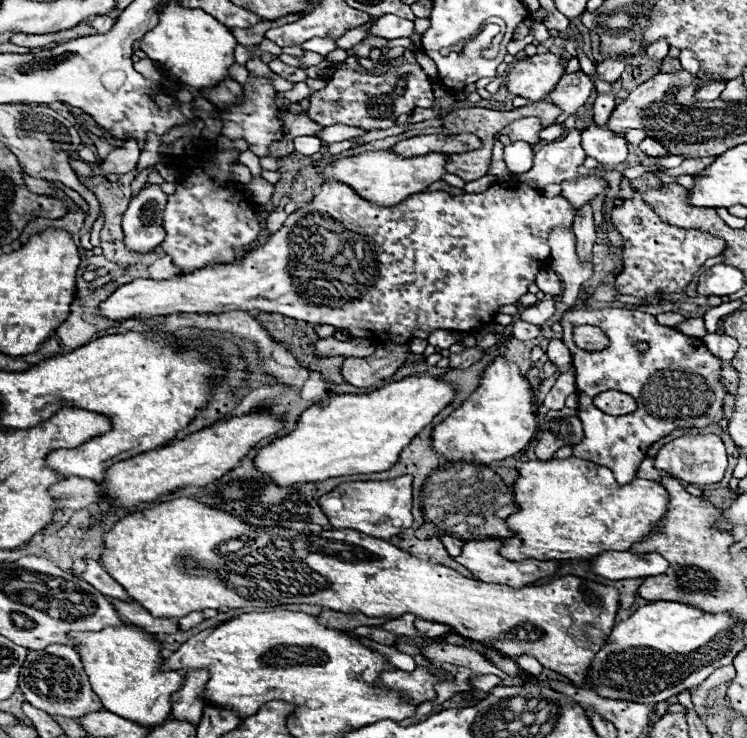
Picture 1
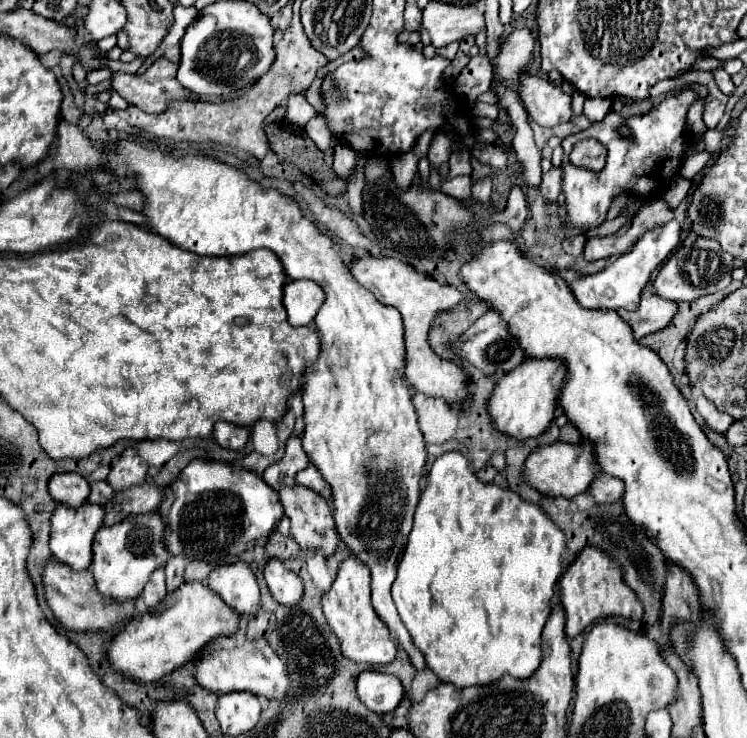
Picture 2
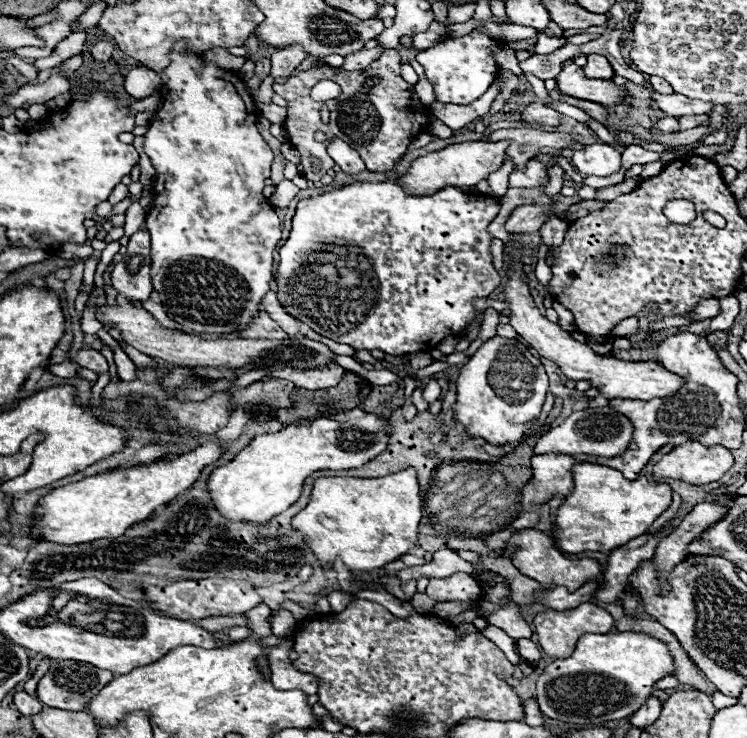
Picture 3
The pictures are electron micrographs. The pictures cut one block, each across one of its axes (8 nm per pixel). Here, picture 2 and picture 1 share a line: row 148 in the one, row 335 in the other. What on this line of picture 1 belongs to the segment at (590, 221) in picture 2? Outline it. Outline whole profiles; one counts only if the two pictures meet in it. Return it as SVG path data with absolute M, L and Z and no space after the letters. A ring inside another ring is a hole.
M570 308L564 312L560 320L564 328L562 342L572 354L572 364L576 370L576 394L578 394L578 418L584 424L584 440L574 446L574 456L590 460L598 466L606 466L614 472L614 478L618 484L632 482L636 478L636 470L640 462L646 458L648 448L670 434L676 428L704 428L708 424L714 424L722 418L722 400L728 394L726 388L720 384L720 358L712 356L700 338L686 336L670 326L660 326L652 314L644 314L638 310L626 310L626 308L602 308L602 310L592 310L592 308ZM580 324L594 324L606 332L610 338L610 346L600 350L600 352L588 352L580 350L572 342L572 328ZM636 342L646 342L648 350L640 352L636 350ZM606 390L618 390L624 394L630 394L636 402L638 408L632 414L626 416L608 416L602 410L598 410L592 404L592 398L598 396L600 392Z

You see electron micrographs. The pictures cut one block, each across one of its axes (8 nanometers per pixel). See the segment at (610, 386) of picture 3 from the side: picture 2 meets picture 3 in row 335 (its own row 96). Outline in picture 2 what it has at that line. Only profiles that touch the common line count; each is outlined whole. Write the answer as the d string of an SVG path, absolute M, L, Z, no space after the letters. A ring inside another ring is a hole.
M522 74L518 82L518 96L528 116L544 128L554 128L562 122L568 122L572 116L572 98L562 92L560 86L538 76Z

